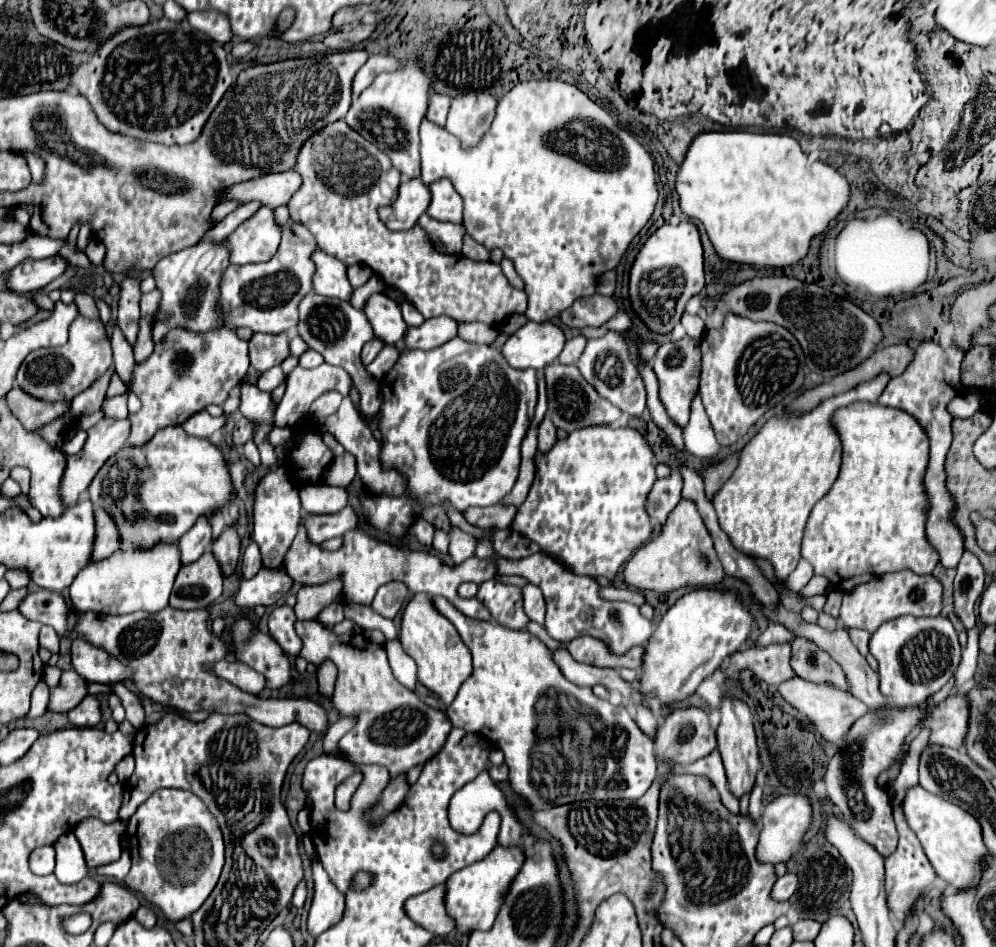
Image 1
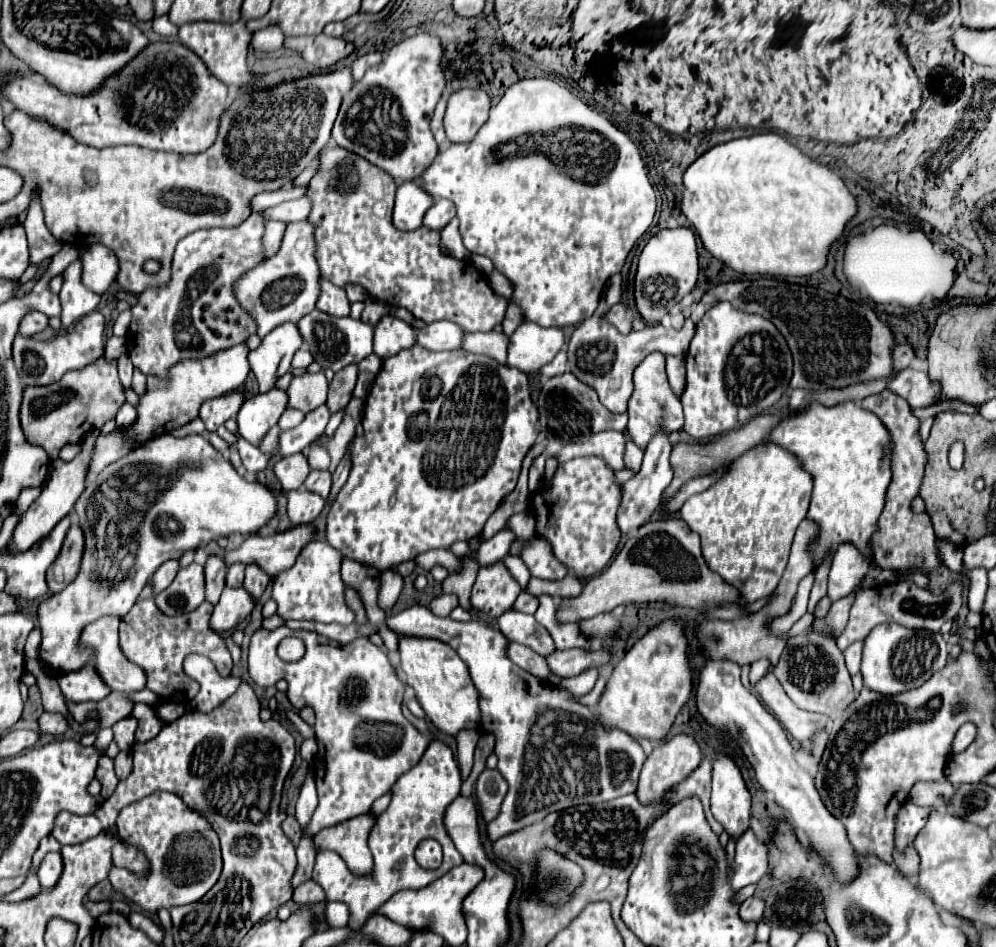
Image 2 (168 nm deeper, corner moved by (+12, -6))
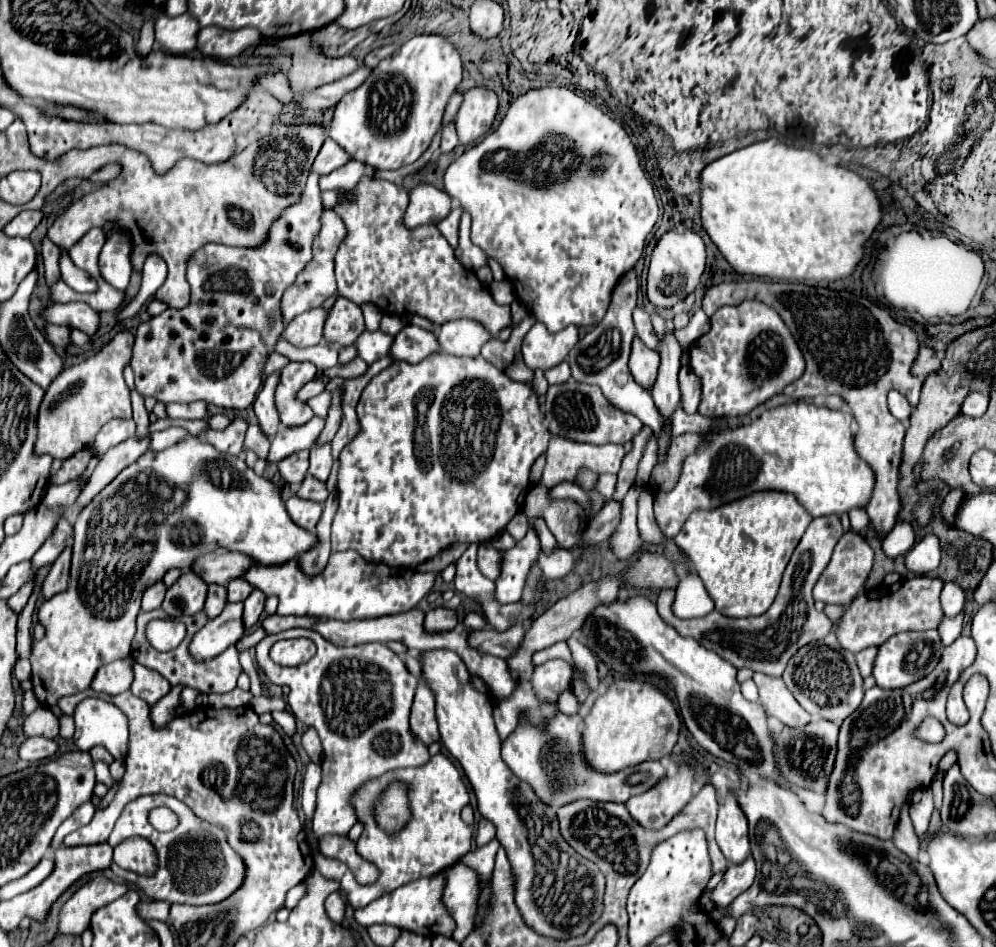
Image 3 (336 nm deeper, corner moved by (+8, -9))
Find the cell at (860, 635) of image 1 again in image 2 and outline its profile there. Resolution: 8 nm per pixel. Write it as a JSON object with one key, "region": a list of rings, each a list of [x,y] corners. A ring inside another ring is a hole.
{"region":[[[853,642],[853,644],[843,652],[847,670],[849,670],[851,676],[859,672],[859,666],[861,666],[861,650],[863,650],[863,642]]]}

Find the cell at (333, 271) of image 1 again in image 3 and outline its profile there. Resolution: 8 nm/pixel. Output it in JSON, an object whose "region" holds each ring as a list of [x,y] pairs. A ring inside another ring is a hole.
{"region":[[[339,297],[325,323],[325,341],[335,347],[349,347],[365,331],[361,307],[353,301]]]}

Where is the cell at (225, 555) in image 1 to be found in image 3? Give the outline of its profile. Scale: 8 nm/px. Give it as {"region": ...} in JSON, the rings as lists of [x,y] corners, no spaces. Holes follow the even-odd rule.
{"region":[[[209,585],[209,593],[207,593],[207,601],[205,601],[205,615],[209,619],[217,617],[221,613],[221,609],[227,605],[227,591],[223,585]]]}

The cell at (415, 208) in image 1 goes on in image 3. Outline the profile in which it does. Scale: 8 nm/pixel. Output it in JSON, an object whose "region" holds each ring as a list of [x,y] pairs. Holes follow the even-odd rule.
{"region":[[[417,185],[409,193],[409,207],[405,213],[405,225],[417,227],[427,223],[439,223],[451,211],[451,197],[433,187],[433,185]]]}

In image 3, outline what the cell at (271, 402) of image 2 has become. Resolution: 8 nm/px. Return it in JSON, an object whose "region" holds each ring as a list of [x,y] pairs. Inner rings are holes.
{"region":[[[321,375],[321,379],[315,379],[315,381],[311,381],[311,383],[307,383],[301,391],[299,391],[299,399],[311,399],[311,397],[315,397],[315,395],[319,395],[321,391],[325,391],[325,387],[327,387],[327,383],[329,383],[329,377],[327,375]]]}

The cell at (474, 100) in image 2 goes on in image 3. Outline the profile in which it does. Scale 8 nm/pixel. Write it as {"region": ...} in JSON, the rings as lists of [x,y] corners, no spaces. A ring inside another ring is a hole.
{"region":[[[485,87],[469,89],[455,119],[459,141],[463,145],[469,145],[489,133],[497,117],[497,107],[499,103],[493,91]]]}

